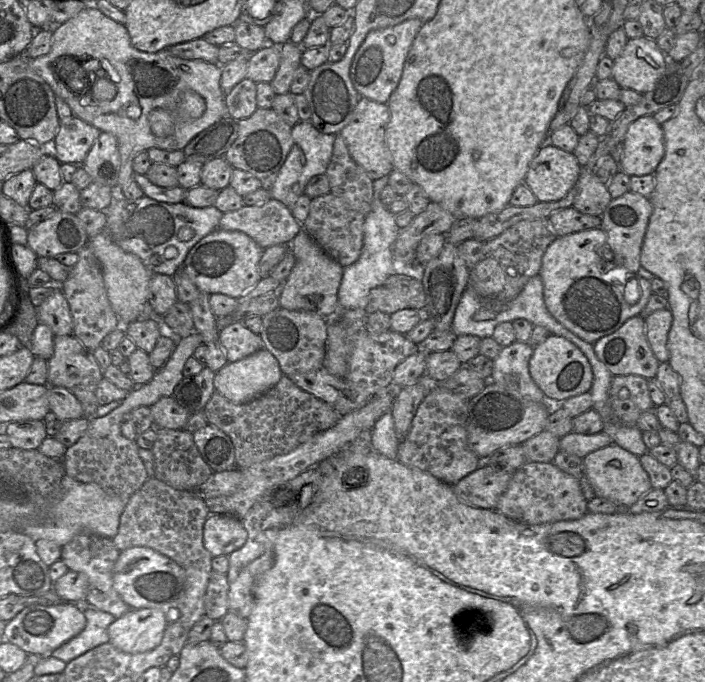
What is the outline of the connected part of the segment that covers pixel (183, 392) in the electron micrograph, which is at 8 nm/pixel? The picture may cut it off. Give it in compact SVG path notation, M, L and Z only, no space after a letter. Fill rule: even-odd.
M205 366L200 373L184 377L174 388L172 397L189 414L203 410L215 392L215 373Z

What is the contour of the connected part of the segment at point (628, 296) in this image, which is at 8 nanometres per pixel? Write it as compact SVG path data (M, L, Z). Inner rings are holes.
M601 228L588 229L556 237L542 257L539 275L543 283L543 299L550 315L565 328L589 343L616 331L629 318L641 314L652 295L651 284L638 272L631 272L615 265L613 257L607 262L602 257L606 233Z

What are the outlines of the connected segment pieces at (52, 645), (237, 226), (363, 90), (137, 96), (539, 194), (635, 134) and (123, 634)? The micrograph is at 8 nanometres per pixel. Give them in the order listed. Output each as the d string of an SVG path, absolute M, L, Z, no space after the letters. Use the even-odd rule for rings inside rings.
M74 603L31 605L6 623L4 640L18 646L29 655L49 657L55 649L82 632L85 626L86 618L81 608Z
M278 200L223 213L218 229L239 231L266 249L278 244L290 244L302 224L293 217L291 209Z
M409 19L392 27L372 30L367 34L350 67L350 78L361 97L379 103L388 102L400 81L406 56L422 24L423 21L419 19Z
M94 5L84 8L76 16L69 19L65 23L61 24L53 32L52 45L51 45L50 52L48 54L34 58L34 59L30 59L30 68L36 74L38 74L40 77L43 78L43 80L50 86L51 90L53 91L53 93L55 94L56 97L60 97L68 104L68 106L70 107L70 109L73 113L73 116L78 117L79 119L83 120L87 124L97 128L101 132L107 132L107 133L110 133L116 137L117 142L118 142L119 156L120 156L120 172L119 172L119 177L118 177L118 183L115 186L115 188L112 188L114 190L114 197L123 197L124 190L133 181L133 177L135 175L135 172L133 171L132 165L133 165L133 160L138 153L143 152L143 151L148 151L151 148L161 149L161 150L165 150L165 151L179 151L179 150L183 151L183 149L186 147L186 145L193 138L195 138L200 132L204 131L209 126L211 126L212 124L214 124L215 122L220 120L222 117L227 115L227 106L225 104L226 93L224 93L224 91L221 88L221 84L220 84L221 67L222 66L220 66L218 63L208 63L205 61L193 61L193 60L182 59L182 58L179 58L179 57L172 55L168 50L160 50L156 53L148 53L148 52L140 51L132 45L129 33L128 33L125 25L118 23L118 22L114 21L113 19L107 17L101 11L99 11L99 9L97 9ZM64 56L75 57L75 60L74 61L67 60L67 61L62 62L60 68L58 69L58 66L56 67L56 64L57 64L57 62L60 63L60 61L64 58ZM94 59L98 60L100 63L100 66L97 67L97 69L99 70L99 75L103 76L103 77L107 77L109 75L112 78L112 81L116 84L117 93L116 93L114 99L111 101L94 101L92 98L92 93L89 91L89 85L85 84L83 82L83 79L81 80L81 76L79 78L76 77L76 74L82 74L82 73L81 72L79 72L79 73L73 72L73 70L79 70L79 71L83 70L83 68L81 68L81 67L78 69L78 61L80 61L80 60L81 61L91 61ZM187 90L193 90L193 91L197 92L204 99L206 109L205 109L205 112L203 113L203 115L195 120L185 121L183 123L179 123L177 125L174 133L167 136L167 137L155 136L151 132L151 129L149 126L148 114L156 108L162 108L165 110L172 110L172 109L177 108L179 105L179 102L181 101L182 94Z
M546 143L531 161L524 183L538 202L554 202L564 198L576 184L582 166L574 153Z
M642 116L629 126L620 171L628 176L654 175L664 152L664 134L653 116Z
M131 609L109 625L109 643L126 653L147 652L160 644L167 624L160 609Z

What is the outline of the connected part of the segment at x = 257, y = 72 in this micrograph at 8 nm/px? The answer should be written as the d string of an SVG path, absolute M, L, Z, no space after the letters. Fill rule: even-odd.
M267 43L248 58L246 78L256 84L274 79L280 63L279 46Z

